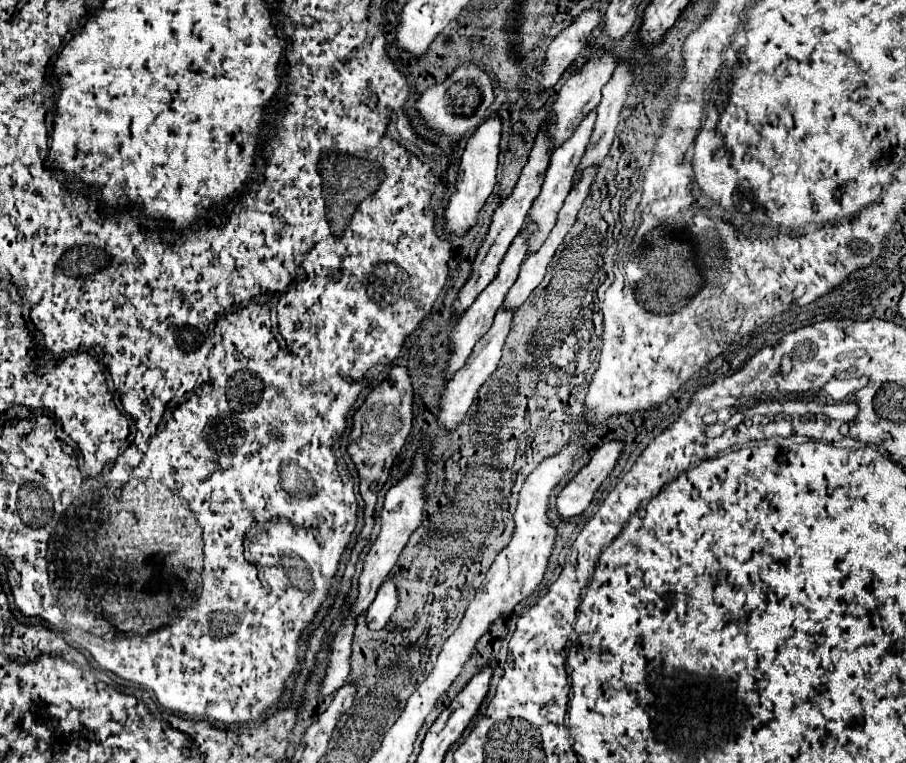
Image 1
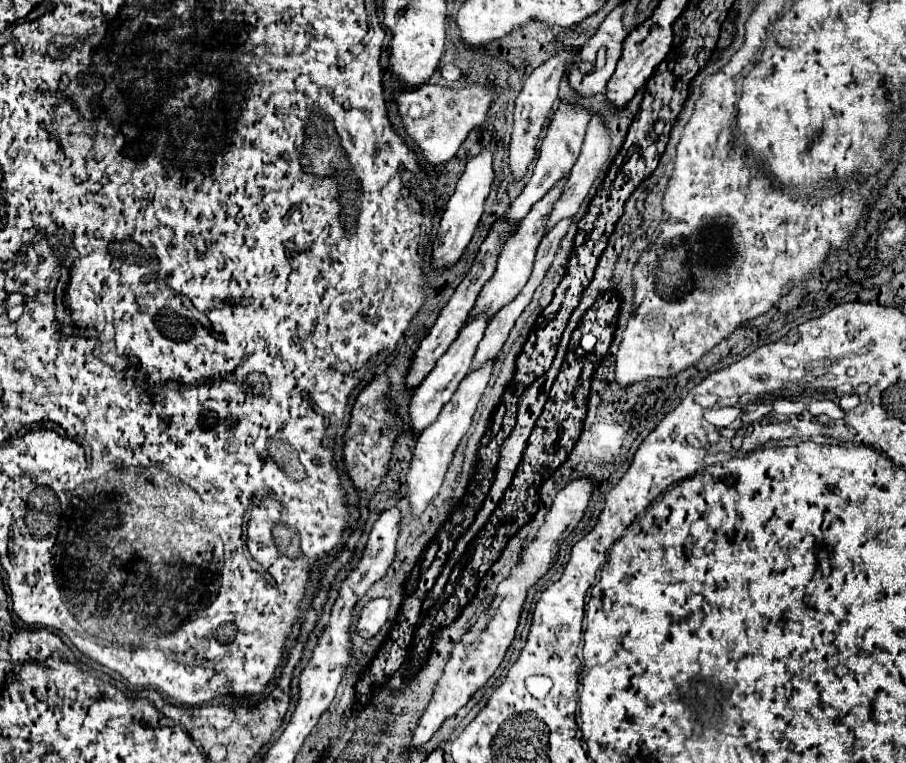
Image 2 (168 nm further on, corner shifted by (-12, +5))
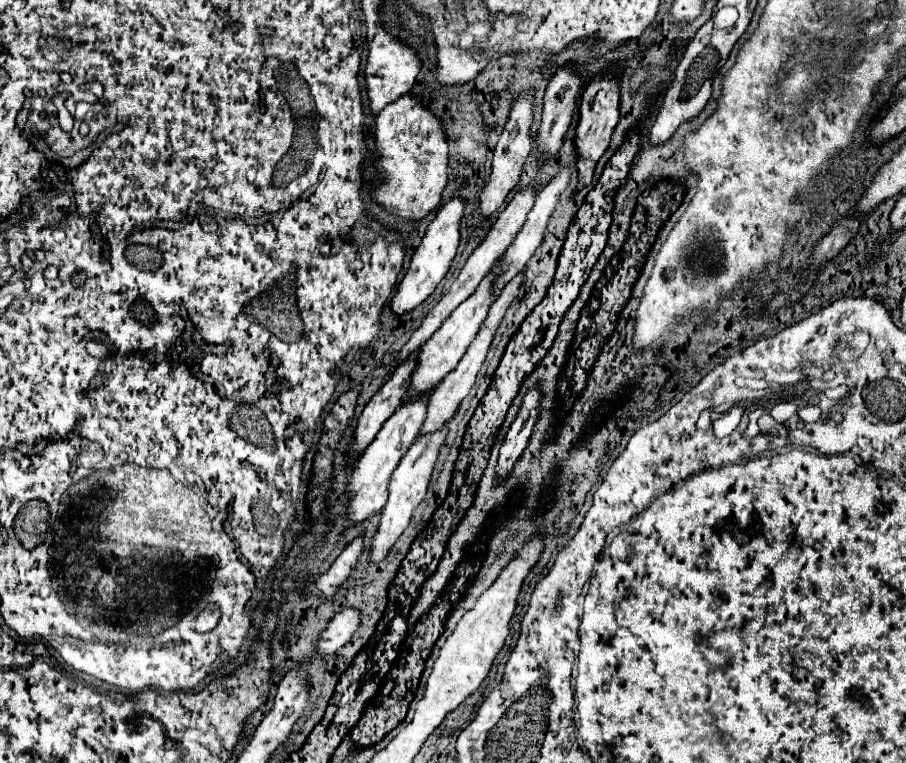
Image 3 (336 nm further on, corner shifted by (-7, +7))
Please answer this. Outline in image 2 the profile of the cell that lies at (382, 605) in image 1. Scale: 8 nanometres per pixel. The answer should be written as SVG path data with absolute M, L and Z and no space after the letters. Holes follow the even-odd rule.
M389 598L371 600L369 604L363 606L361 616L353 628L359 632L361 638L367 640L381 630L381 626L387 622L387 614L389 614Z

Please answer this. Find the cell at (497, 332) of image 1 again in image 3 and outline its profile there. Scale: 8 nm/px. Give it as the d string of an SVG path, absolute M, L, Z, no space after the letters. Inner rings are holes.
M444 424L444 428L432 432L432 434L422 434L418 436L418 440L410 446L410 450L406 452L406 456L402 458L402 462L398 464L398 468L392 474L390 486L388 486L388 502L382 508L382 522L378 526L378 532L374 536L374 544L372 544L372 560L378 562L386 556L386 552L396 544L396 540L400 538L400 534L408 528L412 512L424 502L428 486L430 486L430 478L440 454L440 448L444 446L444 440L448 436L448 424Z

